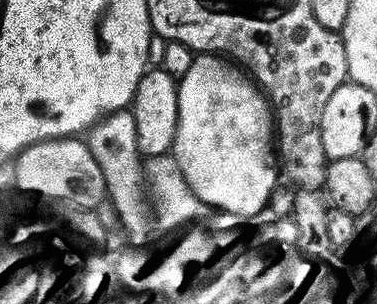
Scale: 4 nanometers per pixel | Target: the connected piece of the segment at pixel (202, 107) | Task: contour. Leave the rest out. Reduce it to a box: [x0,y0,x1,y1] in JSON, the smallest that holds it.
[176,55,278,219]

